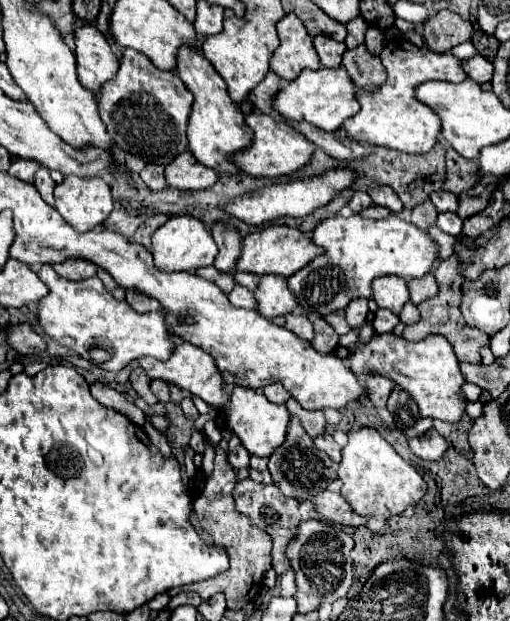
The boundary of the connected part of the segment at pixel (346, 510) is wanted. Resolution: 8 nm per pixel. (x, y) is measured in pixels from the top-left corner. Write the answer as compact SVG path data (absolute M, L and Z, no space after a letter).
M328 490L322 491L309 501L314 504L324 521L336 521L336 523L350 525L350 527L360 527L360 525L368 523L368 517L354 513L352 507L348 505L348 501L340 493L332 493Z

